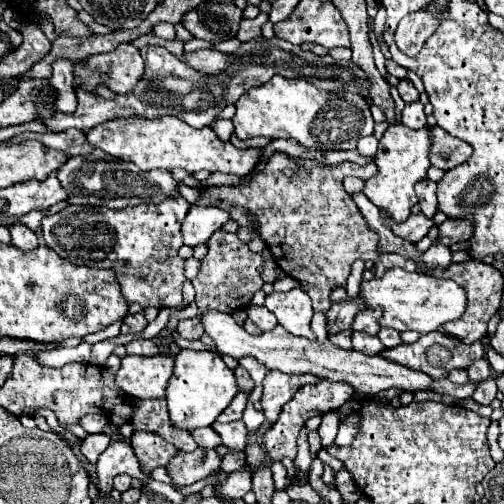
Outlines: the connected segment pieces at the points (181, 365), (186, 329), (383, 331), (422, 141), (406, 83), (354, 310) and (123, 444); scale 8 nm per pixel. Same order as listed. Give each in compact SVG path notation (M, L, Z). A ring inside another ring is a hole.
M182 350L176 356L174 374L166 386L170 422L182 430L212 426L216 418L228 408L228 404L236 394L238 394L238 388L236 388L234 372L224 364L224 360L216 352Z
M200 314L196 318L190 318L190 320L180 320L178 334L186 340L200 340L200 336L204 334L204 328L200 326Z
M381 327L377 337L384 344L385 348L394 348L400 344L400 332L393 328Z
M392 124L380 138L378 152L374 158L378 174L364 182L362 192L368 196L372 204L384 210L390 216L390 220L394 220L396 224L406 222L406 218L410 216L410 208L418 202L414 194L414 184L426 178L426 170L430 168L428 152L430 152L430 134L426 128L412 130L404 124Z
M408 78L400 80L400 84L398 84L396 88L398 88L398 92L400 92L400 96L402 96L402 100L404 100L406 104L418 100L418 90L414 88L414 84L412 84Z
M360 298L356 300L346 300L346 302L338 302L338 304L332 304L332 308L326 312L326 330L328 330L328 336L332 334L338 334L338 332L344 332L350 328L354 316L364 310L364 302Z
M116 438L110 442L110 446L100 454L96 468L98 468L98 490L100 490L100 496L104 498L110 496L112 480L118 474L126 473L131 477L139 478L144 484L149 479L142 474L138 458L132 446L124 438Z

